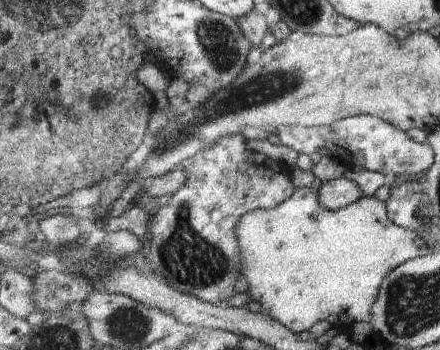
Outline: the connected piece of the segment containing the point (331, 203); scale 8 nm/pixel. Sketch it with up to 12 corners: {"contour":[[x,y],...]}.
{"contour":[[345,176],[323,183],[318,192],[330,210],[364,197],[360,184]]}

